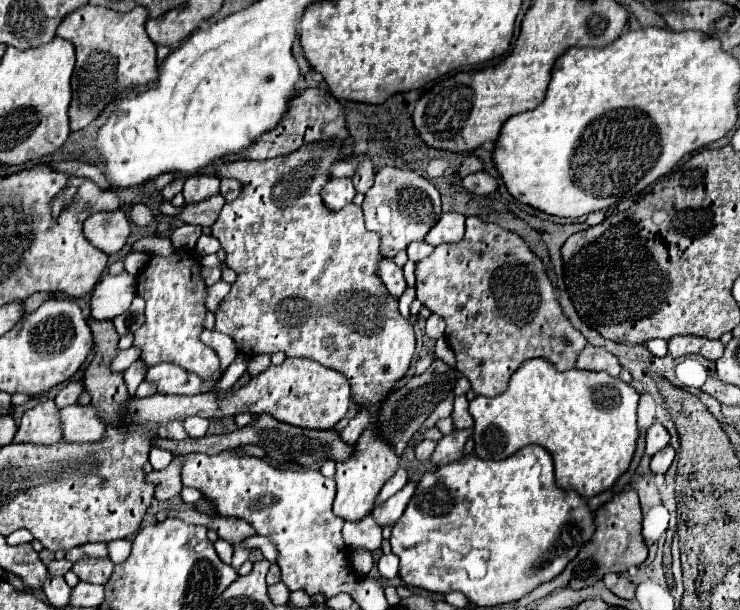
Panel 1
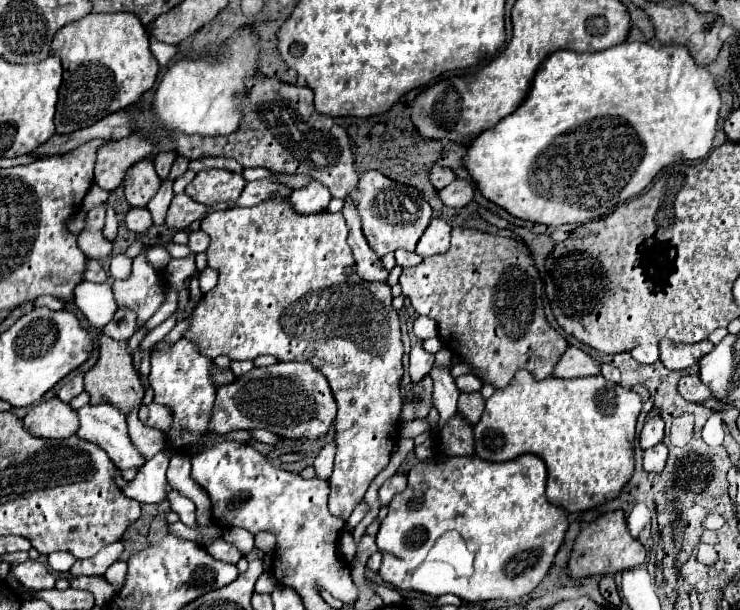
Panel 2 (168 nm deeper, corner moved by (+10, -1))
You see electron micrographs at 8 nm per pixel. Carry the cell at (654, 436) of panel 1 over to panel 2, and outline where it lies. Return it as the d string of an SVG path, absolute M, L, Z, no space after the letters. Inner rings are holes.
M659 415L655 417L649 417L643 431L641 431L641 437L639 437L639 443L641 443L641 449L649 449L657 443L663 441L663 419Z

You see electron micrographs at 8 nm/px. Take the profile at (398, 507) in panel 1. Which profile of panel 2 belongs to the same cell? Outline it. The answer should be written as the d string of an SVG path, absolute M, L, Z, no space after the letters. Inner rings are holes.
M397 473L397 475L393 475L391 479L387 479L387 481L381 485L381 489L379 489L379 499L381 499L381 503L383 503L383 505L389 505L389 501L393 499L393 495L401 493L405 487L407 487L407 475L403 475L403 473Z

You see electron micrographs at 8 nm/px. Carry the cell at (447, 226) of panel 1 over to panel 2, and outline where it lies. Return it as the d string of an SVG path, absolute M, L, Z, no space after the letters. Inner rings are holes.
M433 219L425 229L421 241L417 243L415 253L421 255L423 259L431 255L441 255L449 249L449 239L451 239L451 227L443 219Z

